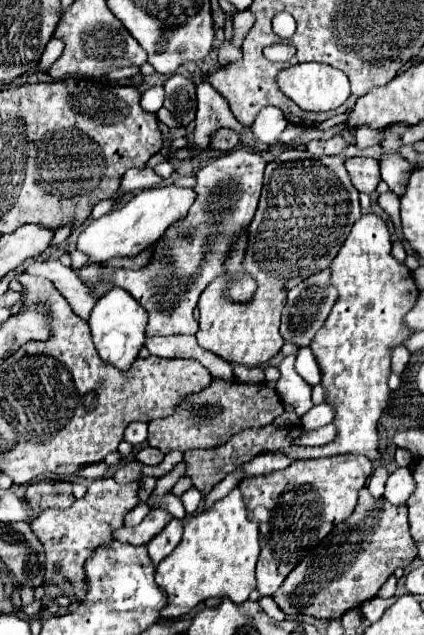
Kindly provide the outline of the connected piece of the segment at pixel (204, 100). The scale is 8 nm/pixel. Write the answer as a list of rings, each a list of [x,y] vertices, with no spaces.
[[[208,81],[196,86],[196,130],[194,130],[194,148],[206,150],[208,136],[220,128],[232,128],[236,134],[242,134],[246,126],[234,120],[226,100],[212,88]]]

